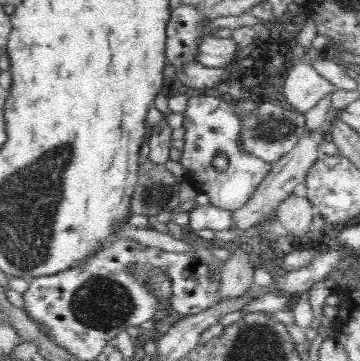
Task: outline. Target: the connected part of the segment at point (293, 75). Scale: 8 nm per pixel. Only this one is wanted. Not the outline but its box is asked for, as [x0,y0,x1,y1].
[284,48,337,114]

